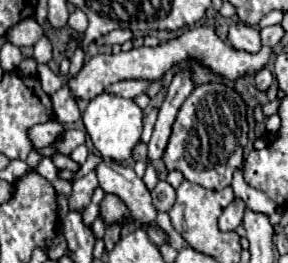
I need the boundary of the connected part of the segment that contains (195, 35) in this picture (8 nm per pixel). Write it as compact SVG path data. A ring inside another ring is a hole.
M201 25L201 27L189 29L189 31L181 33L179 37L175 37L167 43L161 43L157 47L135 47L127 53L121 51L119 55L113 55L113 53L111 55L95 55L81 67L77 77L71 79L69 87L77 99L79 97L81 99L93 99L93 97L97 97L97 93L103 93L111 83L117 83L117 81L125 81L125 79L161 81L175 65L179 65L183 61L191 61L191 59L205 65L207 69L221 75L223 79L237 81L239 77L261 71L267 65L269 55L271 55L269 47L261 47L257 53L245 53L245 51L233 49L231 45L221 41L211 27Z

